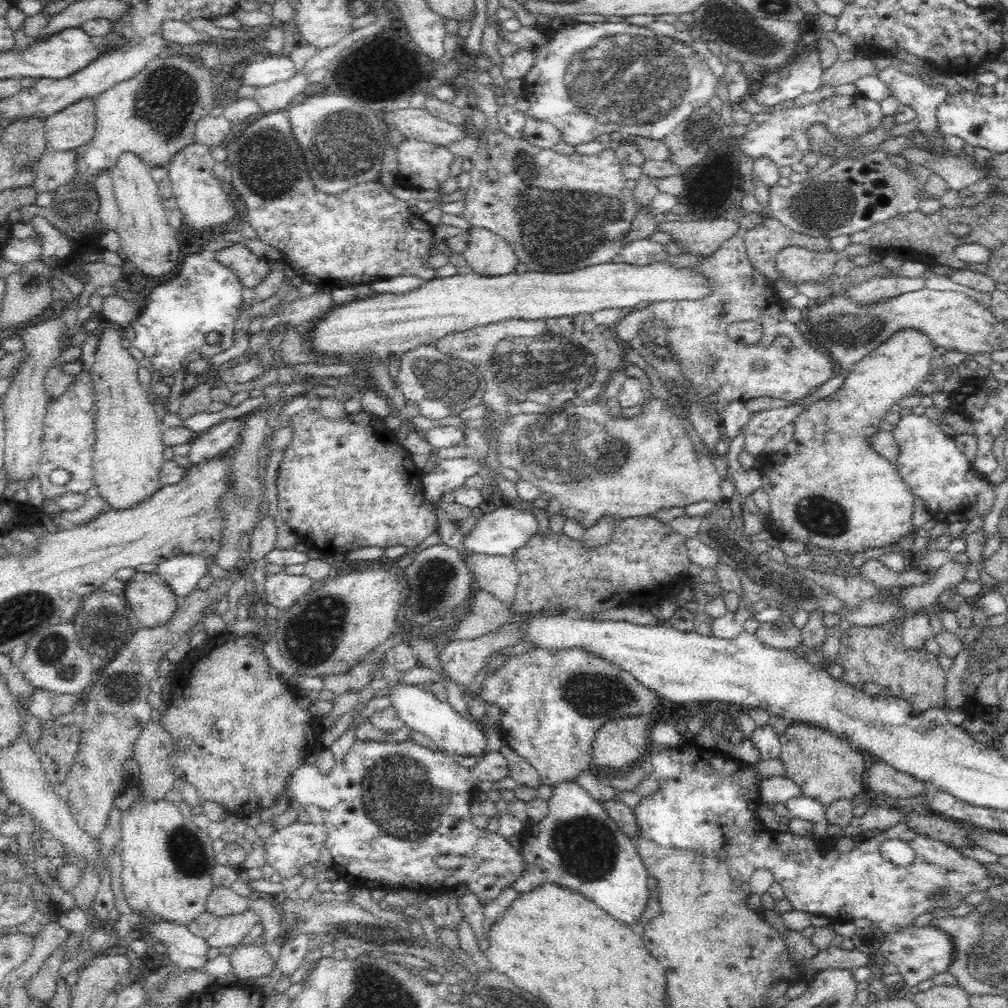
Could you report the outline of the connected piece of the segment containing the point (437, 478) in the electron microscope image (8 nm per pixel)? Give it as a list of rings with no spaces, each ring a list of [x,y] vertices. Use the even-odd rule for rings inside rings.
[[[433,459],[434,469],[421,476],[424,489],[424,504],[435,511],[434,502],[441,500],[442,495],[451,493],[455,488],[464,485],[468,477],[479,474],[480,461],[472,459],[439,460]]]

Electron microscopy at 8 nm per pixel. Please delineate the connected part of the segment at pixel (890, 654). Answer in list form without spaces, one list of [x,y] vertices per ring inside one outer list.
[[[890,622],[880,626],[853,626],[839,634],[840,650],[833,656],[834,662],[844,668],[842,683],[862,690],[864,684],[882,686],[894,697],[911,704],[914,710],[947,708],[944,691],[946,671],[937,656],[924,650],[911,650],[902,639],[903,622]]]

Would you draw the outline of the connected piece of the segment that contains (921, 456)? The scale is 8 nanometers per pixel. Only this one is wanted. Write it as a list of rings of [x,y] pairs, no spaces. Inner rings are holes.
[[[925,414],[902,416],[892,432],[900,449],[896,469],[913,494],[924,500],[934,520],[968,522],[991,510],[994,486],[976,472],[966,455],[954,445],[954,438],[946,436]]]

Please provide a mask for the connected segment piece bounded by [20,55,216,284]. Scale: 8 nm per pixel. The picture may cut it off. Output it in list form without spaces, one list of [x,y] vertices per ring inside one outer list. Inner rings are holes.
[[[170,55],[170,56],[158,56],[154,57],[136,76],[128,78],[128,80],[117,82],[114,86],[108,88],[104,92],[101,92],[96,96],[94,107],[96,107],[96,126],[95,134],[92,140],[84,146],[80,146],[75,150],[75,156],[77,159],[77,172],[75,178],[72,180],[70,186],[60,186],[58,188],[58,194],[60,190],[62,196],[66,198],[82,199],[84,203],[88,203],[88,212],[84,212],[82,216],[71,216],[64,218],[59,216],[59,214],[53,214],[53,206],[49,208],[33,207],[28,205],[27,207],[20,208],[20,222],[31,223],[35,216],[40,215],[44,217],[52,227],[57,228],[61,234],[65,234],[71,239],[71,252],[66,257],[62,264],[74,263],[74,266],[78,267],[77,272],[73,275],[77,279],[83,280],[85,284],[88,284],[90,277],[86,273],[82,273],[82,268],[84,263],[91,263],[92,261],[102,261],[96,257],[96,253],[103,252],[104,250],[96,242],[103,234],[108,232],[105,228],[98,228],[98,213],[96,214],[96,196],[98,192],[96,191],[95,184],[98,174],[104,174],[104,172],[111,171],[114,166],[116,166],[116,161],[120,157],[120,154],[126,152],[136,154],[143,162],[146,162],[148,166],[156,168],[156,166],[162,166],[167,168],[168,162],[188,144],[195,142],[195,127],[203,116],[209,114],[209,112],[214,108],[214,96],[216,95],[216,90],[213,88],[213,78],[216,74],[212,74],[210,69],[206,69],[204,65],[200,65],[198,59],[192,59],[188,55]],[[70,190],[76,190],[79,196],[72,196]]]

